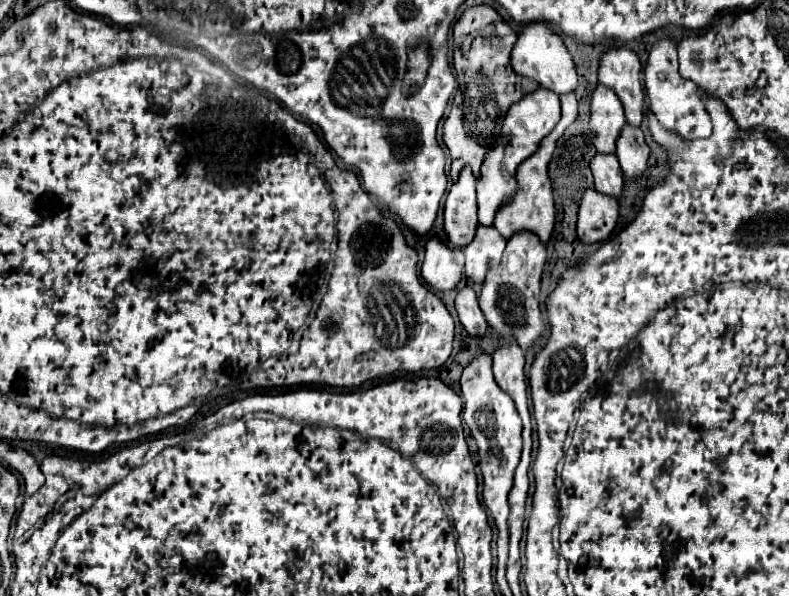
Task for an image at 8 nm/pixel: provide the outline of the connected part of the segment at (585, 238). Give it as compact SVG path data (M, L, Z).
M595 188L585 190L579 202L577 236L583 244L597 244L609 240L617 226L619 204L613 196L599 194Z

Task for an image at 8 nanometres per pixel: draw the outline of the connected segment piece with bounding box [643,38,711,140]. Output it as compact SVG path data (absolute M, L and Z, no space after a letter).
M663 38L657 44L653 44L643 74L645 74L649 106L663 128L673 130L685 140L697 140L697 138L711 136L711 118L705 112L703 100L697 94L697 84L687 78L681 78L679 64L677 64L677 44L671 38Z

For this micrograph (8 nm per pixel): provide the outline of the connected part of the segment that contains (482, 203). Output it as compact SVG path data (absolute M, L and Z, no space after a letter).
M539 86L533 94L527 94L521 98L521 102L515 102L509 108L509 114L503 120L501 138L495 142L493 150L485 156L485 162L481 166L481 176L477 178L477 204L479 204L479 222L485 226L493 224L495 212L503 204L503 200L511 198L517 190L515 182L515 170L517 166L537 152L541 140L555 128L555 124L561 118L561 104L559 96L553 94L553 90L545 90Z

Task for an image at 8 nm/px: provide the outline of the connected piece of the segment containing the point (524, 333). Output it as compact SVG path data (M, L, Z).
M521 230L521 234L513 234L513 238L507 240L507 248L501 256L501 262L487 272L479 296L479 306L489 326L495 328L503 340L507 342L517 340L519 346L523 346L525 350L531 348L545 330L539 300L541 298L539 282L543 264L545 264L545 244L533 232Z

